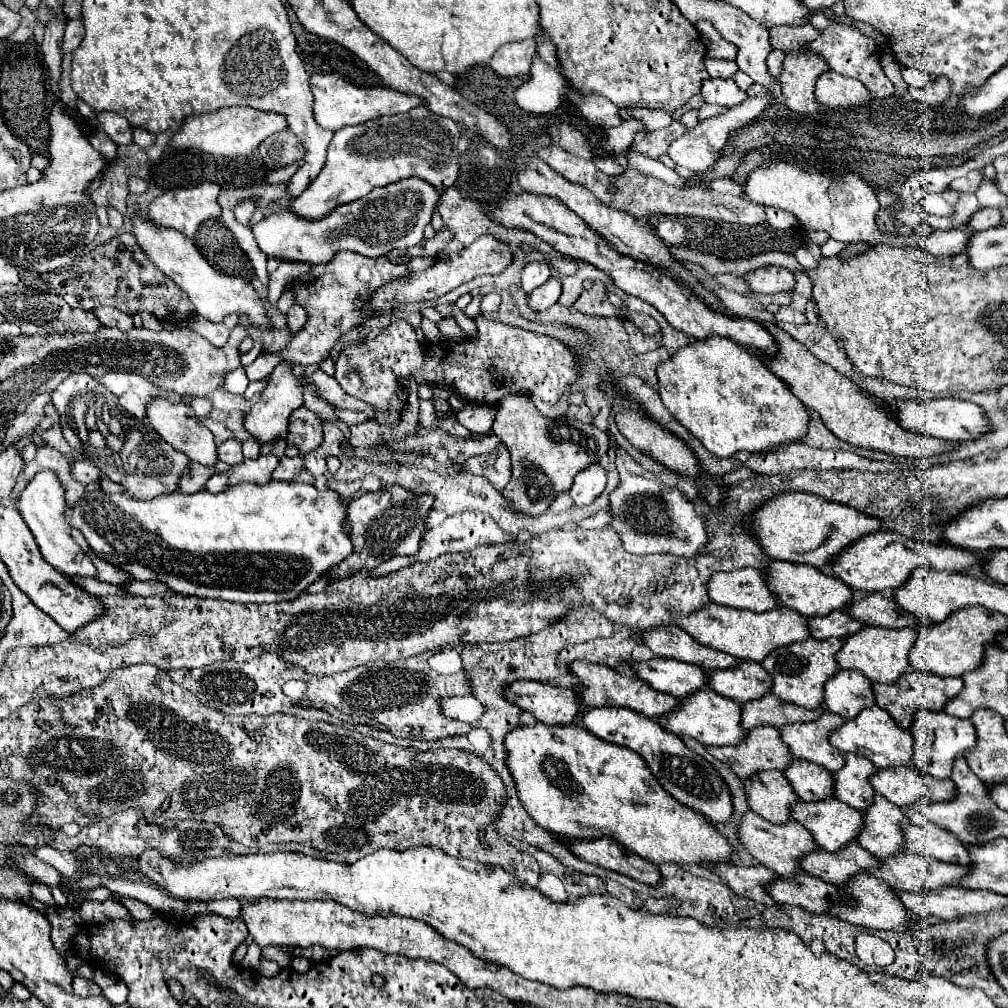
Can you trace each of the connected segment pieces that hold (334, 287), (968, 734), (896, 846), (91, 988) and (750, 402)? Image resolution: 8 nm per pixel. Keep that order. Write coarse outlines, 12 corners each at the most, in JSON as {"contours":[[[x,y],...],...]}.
{"contours":[[[347,250],[285,286],[307,324],[275,354],[245,368],[269,378],[281,360],[319,364],[365,316],[401,264]],[[915,712],[913,764],[949,778],[955,756],[975,746],[971,720]],[[875,794],[855,840],[879,858],[903,852],[897,804]],[[73,978],[73,990],[79,996],[101,996],[95,982]],[[729,338],[657,364],[663,404],[717,458],[807,432],[807,410]]]}

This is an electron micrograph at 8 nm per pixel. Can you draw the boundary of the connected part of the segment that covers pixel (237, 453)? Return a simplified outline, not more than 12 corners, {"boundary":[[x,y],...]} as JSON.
{"boundary":[[231,438],[217,446],[219,460],[243,462],[241,442]]}

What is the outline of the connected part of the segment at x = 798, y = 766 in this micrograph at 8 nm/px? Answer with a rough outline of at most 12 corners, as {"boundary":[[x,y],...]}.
{"boundary":[[793,758],[783,770],[801,800],[833,796],[831,772]]}

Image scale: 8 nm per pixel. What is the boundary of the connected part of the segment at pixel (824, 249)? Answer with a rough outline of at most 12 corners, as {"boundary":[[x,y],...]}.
{"boundary":[[829,238],[821,246],[823,256],[837,256],[843,242]]}

